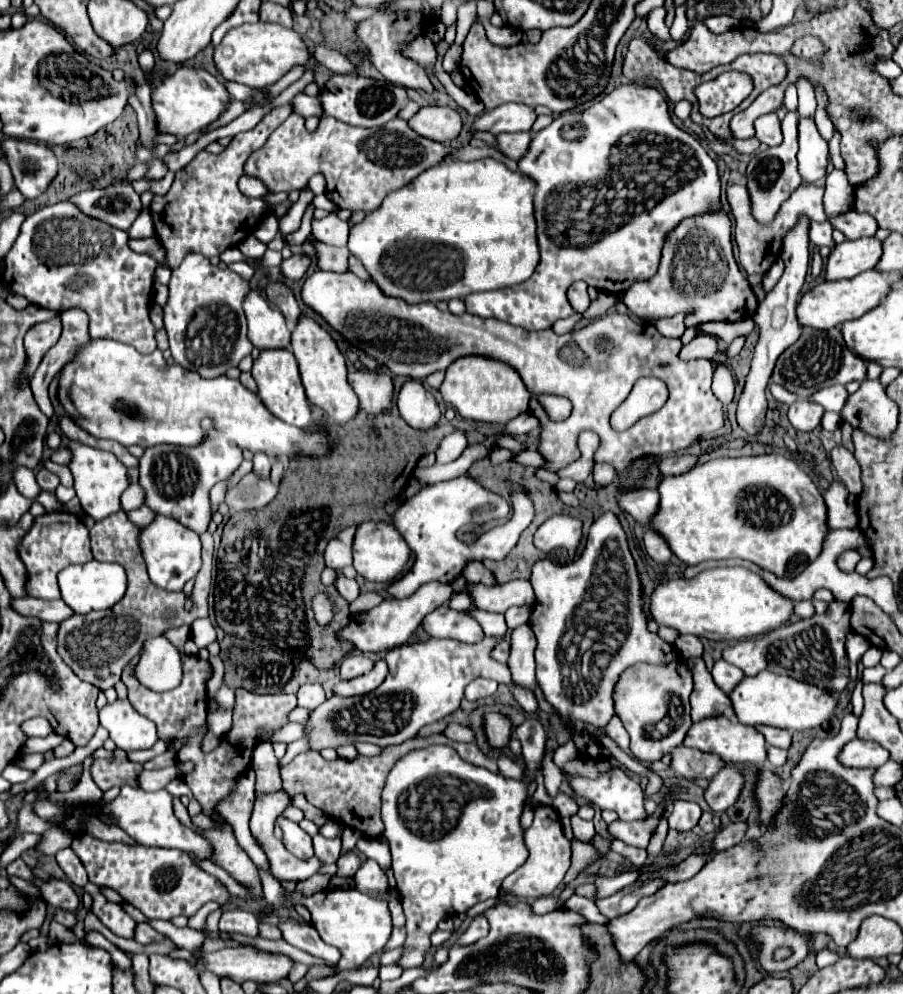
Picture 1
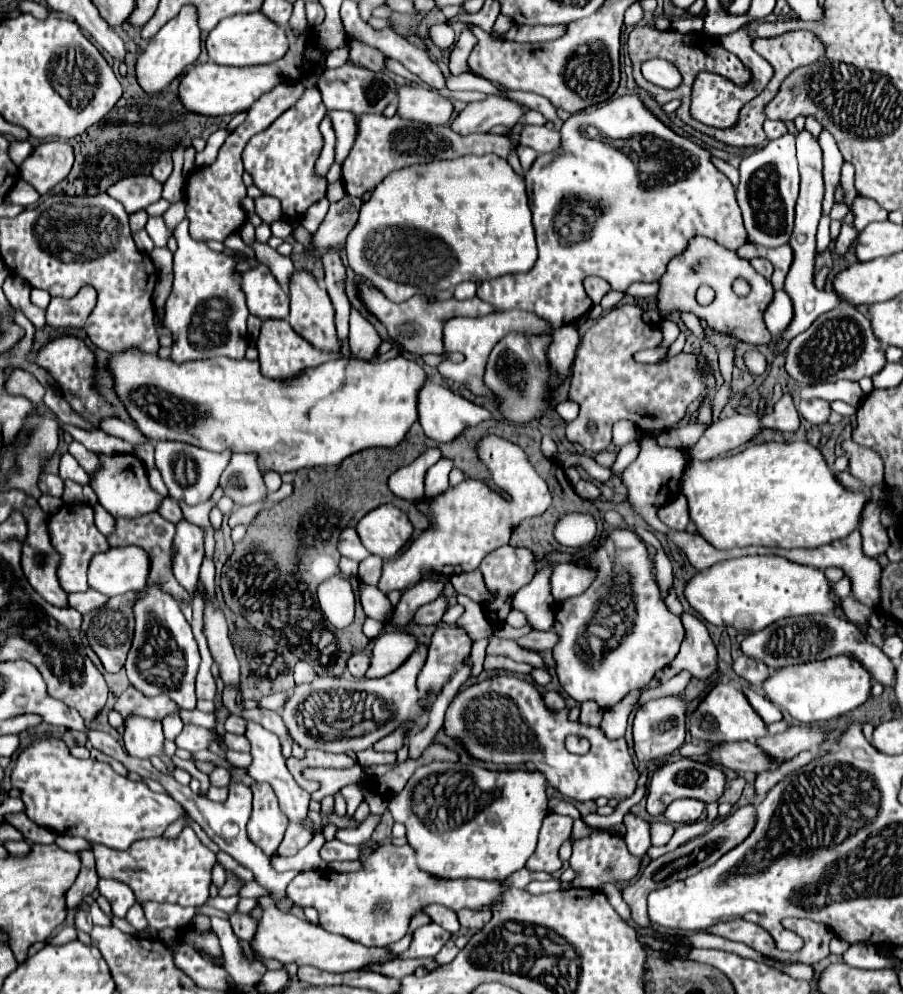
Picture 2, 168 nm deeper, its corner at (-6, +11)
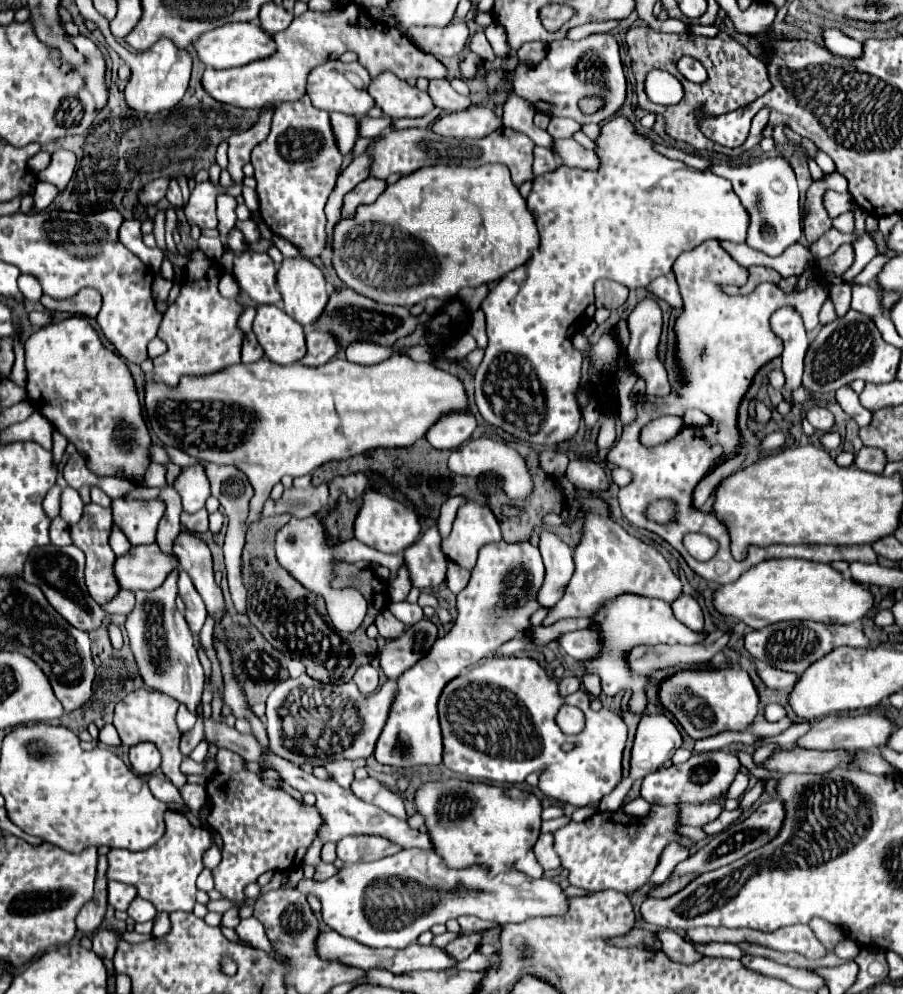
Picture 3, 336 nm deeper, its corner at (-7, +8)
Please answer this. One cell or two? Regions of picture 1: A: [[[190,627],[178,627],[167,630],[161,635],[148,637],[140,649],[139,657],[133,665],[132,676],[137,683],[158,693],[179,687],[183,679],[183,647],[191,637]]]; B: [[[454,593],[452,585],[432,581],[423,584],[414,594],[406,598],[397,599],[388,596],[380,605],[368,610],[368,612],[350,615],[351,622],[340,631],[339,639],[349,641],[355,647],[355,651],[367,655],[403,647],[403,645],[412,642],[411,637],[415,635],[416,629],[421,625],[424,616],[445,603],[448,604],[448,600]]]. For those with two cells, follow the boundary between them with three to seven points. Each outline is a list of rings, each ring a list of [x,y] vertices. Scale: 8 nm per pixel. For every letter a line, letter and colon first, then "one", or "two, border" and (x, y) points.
A: two, border (162, 634), (172, 642), (182, 651)
B: one

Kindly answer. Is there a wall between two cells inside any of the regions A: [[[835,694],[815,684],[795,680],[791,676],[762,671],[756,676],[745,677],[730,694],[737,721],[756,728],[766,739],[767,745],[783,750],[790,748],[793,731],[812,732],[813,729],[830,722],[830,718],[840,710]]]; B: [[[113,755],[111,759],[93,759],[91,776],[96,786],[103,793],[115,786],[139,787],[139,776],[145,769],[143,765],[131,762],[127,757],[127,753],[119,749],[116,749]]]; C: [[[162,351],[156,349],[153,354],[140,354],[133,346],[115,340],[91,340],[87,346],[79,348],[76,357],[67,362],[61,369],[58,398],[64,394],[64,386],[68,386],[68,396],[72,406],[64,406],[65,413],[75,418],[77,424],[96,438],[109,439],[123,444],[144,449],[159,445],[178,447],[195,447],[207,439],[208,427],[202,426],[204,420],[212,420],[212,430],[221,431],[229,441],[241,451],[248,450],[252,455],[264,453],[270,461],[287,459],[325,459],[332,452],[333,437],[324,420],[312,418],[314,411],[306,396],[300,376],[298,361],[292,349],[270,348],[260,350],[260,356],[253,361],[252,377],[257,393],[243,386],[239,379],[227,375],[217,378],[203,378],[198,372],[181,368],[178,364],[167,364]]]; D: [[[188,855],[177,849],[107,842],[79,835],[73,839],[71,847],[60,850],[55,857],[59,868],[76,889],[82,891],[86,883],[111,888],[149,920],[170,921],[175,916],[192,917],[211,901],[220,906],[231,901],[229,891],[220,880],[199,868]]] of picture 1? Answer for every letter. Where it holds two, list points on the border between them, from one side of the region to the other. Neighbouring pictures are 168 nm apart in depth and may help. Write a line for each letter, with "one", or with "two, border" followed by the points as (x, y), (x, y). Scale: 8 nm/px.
A: two, border (752, 726), (756, 724), (773, 725), (792, 731)
B: one
C: two, border (257, 393), (258, 398), (277, 417), (288, 424), (305, 426), (314, 419)
D: two, border (71, 847), (71, 850), (81, 861), (89, 882)

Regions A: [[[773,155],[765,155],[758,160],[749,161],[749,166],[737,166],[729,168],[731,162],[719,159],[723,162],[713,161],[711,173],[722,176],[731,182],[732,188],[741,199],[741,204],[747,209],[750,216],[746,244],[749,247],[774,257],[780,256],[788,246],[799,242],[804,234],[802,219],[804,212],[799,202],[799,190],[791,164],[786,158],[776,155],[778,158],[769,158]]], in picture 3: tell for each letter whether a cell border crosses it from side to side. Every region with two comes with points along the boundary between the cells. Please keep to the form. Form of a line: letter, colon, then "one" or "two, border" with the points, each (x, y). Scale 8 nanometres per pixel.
A: one

